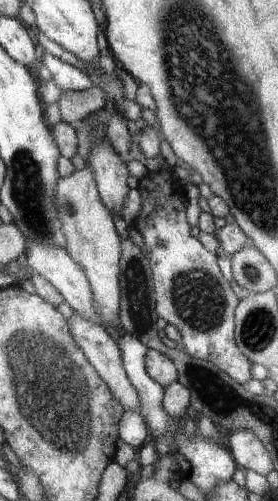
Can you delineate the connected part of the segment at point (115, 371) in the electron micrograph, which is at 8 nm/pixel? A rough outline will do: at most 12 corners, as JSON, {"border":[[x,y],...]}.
{"border":[[66,320],[85,359],[122,408],[138,412],[118,344],[100,323]]}

